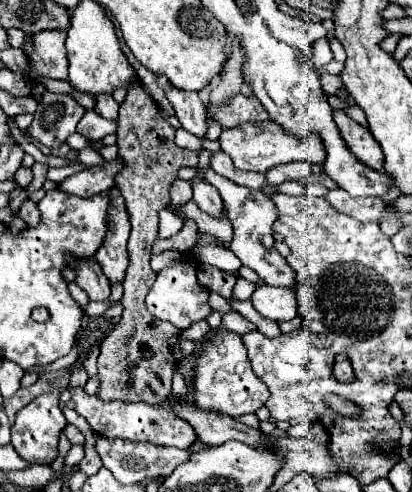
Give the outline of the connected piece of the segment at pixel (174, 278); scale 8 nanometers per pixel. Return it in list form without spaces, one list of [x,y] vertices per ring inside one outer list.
[[[176,264],[172,268],[164,268],[158,272],[158,278],[146,296],[146,306],[152,310],[152,314],[160,320],[172,322],[178,330],[188,328],[192,322],[204,320],[212,308],[208,306],[208,290],[198,284],[196,278],[196,264]]]

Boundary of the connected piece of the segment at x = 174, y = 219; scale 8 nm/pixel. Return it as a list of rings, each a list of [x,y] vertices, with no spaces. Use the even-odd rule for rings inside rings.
[[[160,210],[160,230],[158,230],[158,240],[168,240],[170,236],[178,234],[184,228],[184,220],[170,210]]]

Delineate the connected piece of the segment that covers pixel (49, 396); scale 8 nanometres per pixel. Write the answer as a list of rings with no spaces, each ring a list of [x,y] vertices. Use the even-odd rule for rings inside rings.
[[[53,391],[38,396],[26,408],[16,414],[16,424],[12,428],[12,446],[14,450],[28,462],[46,462],[50,464],[58,456],[59,436],[67,425],[66,418],[59,408],[59,399],[62,391]]]

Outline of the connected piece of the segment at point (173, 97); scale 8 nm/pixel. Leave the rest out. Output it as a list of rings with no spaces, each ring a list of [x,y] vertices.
[[[170,86],[166,90],[166,96],[170,98],[170,104],[174,106],[174,112],[182,128],[192,132],[194,136],[204,136],[206,134],[206,106],[198,98],[198,92],[182,92]]]

